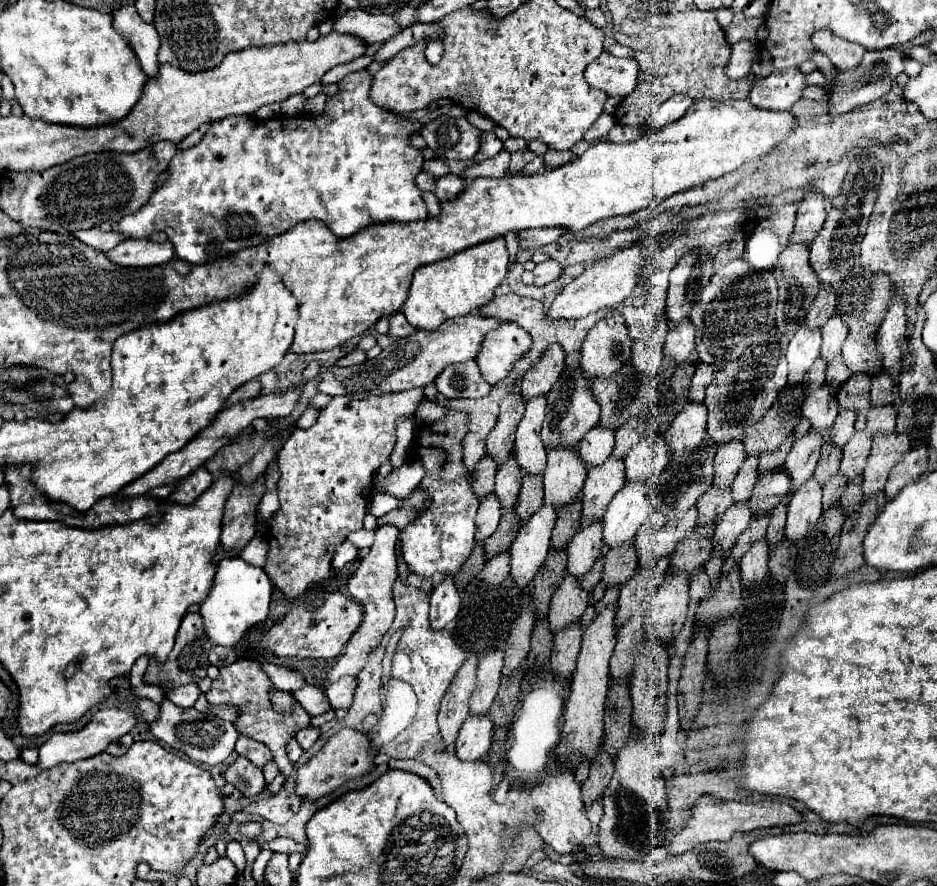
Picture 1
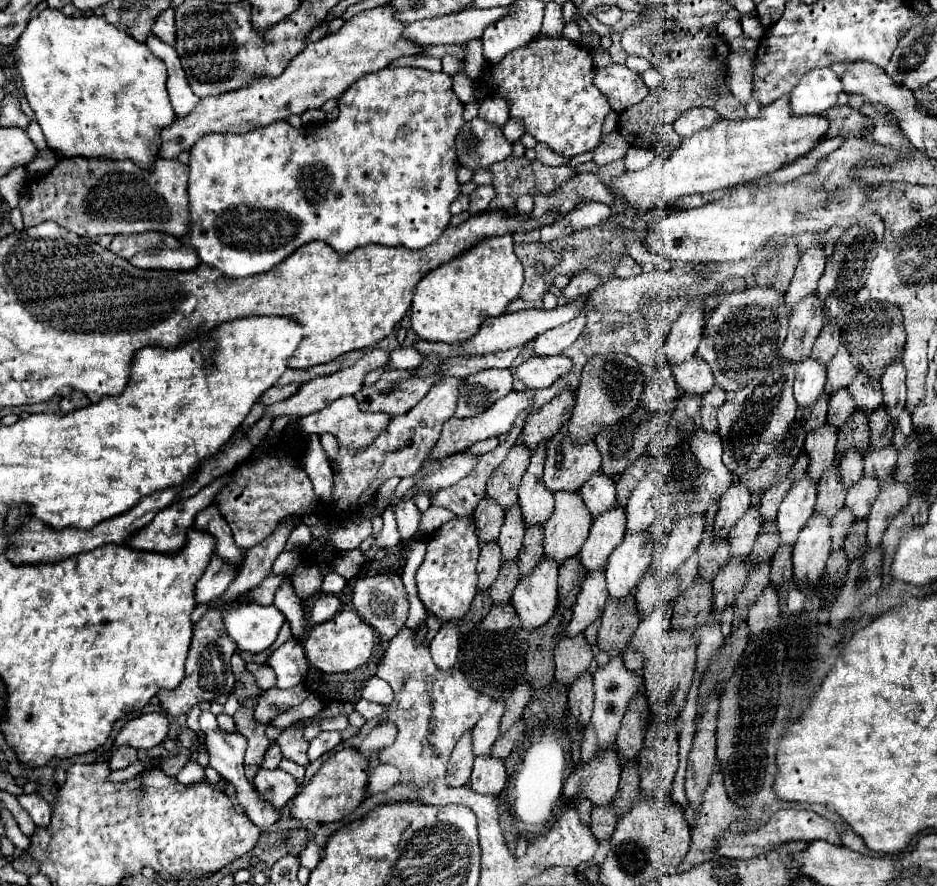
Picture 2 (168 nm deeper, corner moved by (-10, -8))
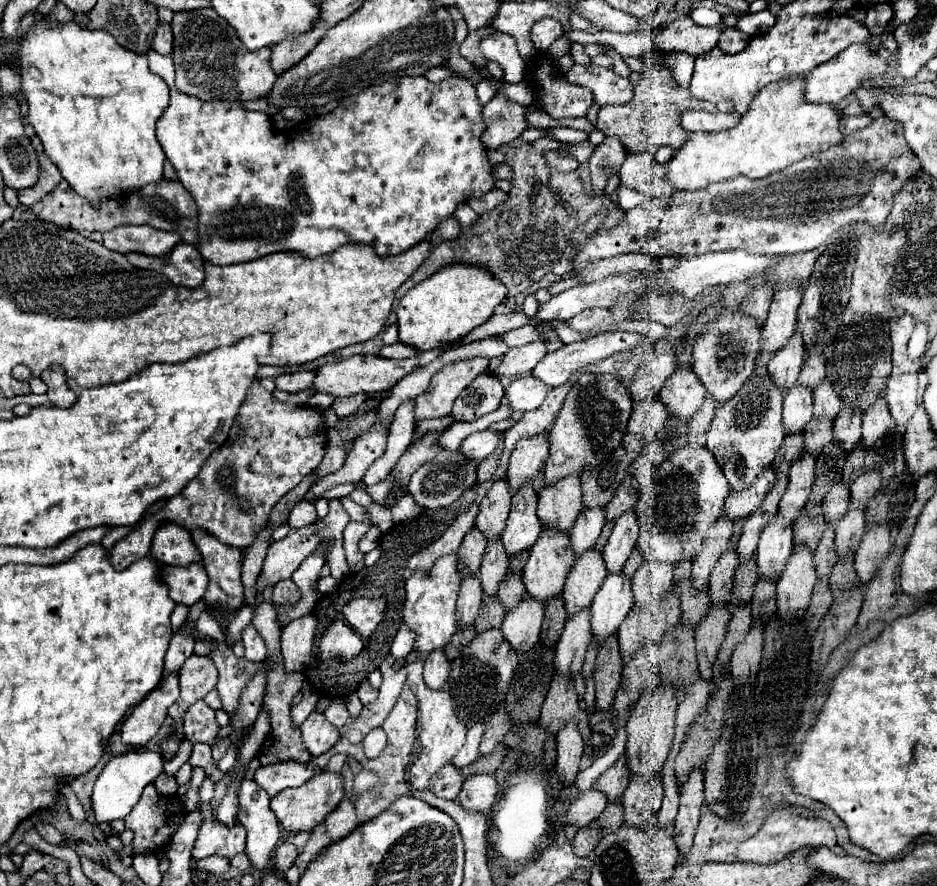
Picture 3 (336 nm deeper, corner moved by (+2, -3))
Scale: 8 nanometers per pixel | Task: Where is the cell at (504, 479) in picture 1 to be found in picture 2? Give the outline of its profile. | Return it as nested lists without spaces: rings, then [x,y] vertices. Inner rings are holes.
[[[519,507],[513,509],[513,513],[505,513],[505,523],[499,535],[499,547],[501,547],[501,563],[513,561],[519,555],[521,543],[523,543],[523,533],[525,533],[525,525],[523,525],[523,517],[519,513]]]

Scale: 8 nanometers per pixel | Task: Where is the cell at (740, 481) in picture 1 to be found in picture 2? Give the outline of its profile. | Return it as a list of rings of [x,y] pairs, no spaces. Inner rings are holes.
[[[751,507],[745,511],[745,517],[741,517],[741,521],[729,533],[729,547],[731,547],[729,557],[747,559],[751,555],[759,529],[761,529],[761,519],[757,517],[757,507]]]

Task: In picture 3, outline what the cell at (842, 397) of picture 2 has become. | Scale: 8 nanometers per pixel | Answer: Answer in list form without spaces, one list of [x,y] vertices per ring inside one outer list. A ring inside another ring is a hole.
[[[813,418],[809,422],[809,428],[805,428],[805,450],[815,452],[815,456],[819,456],[823,446],[833,440],[831,430],[833,430],[833,422],[831,420]]]

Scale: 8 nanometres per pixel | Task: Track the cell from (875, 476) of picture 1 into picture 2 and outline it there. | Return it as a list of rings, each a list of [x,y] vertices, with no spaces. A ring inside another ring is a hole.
[[[893,477],[885,479],[879,487],[879,495],[871,507],[869,519],[867,519],[867,545],[871,549],[877,549],[881,543],[881,537],[885,529],[889,527],[889,521],[905,509],[909,501],[909,489],[905,485],[893,485]]]

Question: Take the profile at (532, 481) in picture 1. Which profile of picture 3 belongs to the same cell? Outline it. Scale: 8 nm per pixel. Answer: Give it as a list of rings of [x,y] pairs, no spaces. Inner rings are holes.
[[[509,570],[505,574],[505,580],[499,586],[499,592],[497,592],[497,596],[501,598],[501,602],[505,604],[505,610],[509,610],[511,606],[515,606],[523,598],[523,594],[525,594],[525,584],[523,584],[521,574]]]

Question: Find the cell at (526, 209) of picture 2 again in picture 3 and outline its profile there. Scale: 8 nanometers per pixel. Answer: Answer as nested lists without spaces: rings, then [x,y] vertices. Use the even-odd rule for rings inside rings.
[[[453,262],[439,268],[429,278],[415,284],[397,306],[399,342],[415,346],[419,350],[437,348],[445,340],[457,340],[467,336],[473,328],[481,326],[493,316],[497,304],[507,298],[507,288],[485,266]]]

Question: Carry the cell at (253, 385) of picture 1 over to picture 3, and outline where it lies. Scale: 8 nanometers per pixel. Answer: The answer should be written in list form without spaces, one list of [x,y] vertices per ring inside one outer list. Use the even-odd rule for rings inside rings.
[[[293,372],[293,374],[281,374],[275,378],[275,386],[277,390],[285,390],[285,392],[299,392],[309,388],[309,384],[313,382],[313,372]]]

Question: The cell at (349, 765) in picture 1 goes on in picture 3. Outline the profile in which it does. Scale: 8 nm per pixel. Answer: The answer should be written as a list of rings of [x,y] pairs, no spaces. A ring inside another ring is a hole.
[[[323,770],[321,774],[317,774],[315,778],[307,780],[303,786],[295,788],[295,790],[287,790],[287,792],[279,792],[277,796],[271,798],[271,810],[275,812],[275,816],[279,818],[279,822],[283,824],[285,830],[289,832],[311,832],[317,824],[321,824],[325,820],[325,816],[329,812],[333,812],[341,798],[345,794],[345,782],[341,772],[331,772],[331,770]]]

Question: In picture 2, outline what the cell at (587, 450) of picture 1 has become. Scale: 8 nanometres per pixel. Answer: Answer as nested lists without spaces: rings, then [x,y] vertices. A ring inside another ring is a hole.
[[[601,471],[595,473],[585,483],[585,489],[581,489],[581,499],[593,519],[603,515],[605,511],[611,511],[615,507],[615,481],[611,477],[605,477]]]

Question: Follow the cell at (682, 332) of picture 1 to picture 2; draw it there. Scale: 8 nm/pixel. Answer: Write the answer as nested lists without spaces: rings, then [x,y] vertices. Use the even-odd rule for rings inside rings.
[[[695,355],[689,357],[689,361],[677,365],[677,369],[673,369],[673,377],[679,389],[689,395],[705,395],[713,389],[713,373],[709,365],[705,365]]]

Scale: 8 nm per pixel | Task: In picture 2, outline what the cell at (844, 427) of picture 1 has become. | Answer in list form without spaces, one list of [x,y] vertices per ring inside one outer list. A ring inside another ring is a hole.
[[[853,449],[847,451],[847,455],[841,459],[839,473],[841,473],[841,481],[845,489],[853,487],[853,483],[863,477],[863,453],[853,451]]]

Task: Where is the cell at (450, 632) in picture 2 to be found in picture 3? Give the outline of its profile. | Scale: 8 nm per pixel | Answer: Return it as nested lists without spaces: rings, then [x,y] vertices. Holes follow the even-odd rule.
[[[437,648],[437,652],[431,652],[423,664],[425,664],[425,682],[429,684],[429,688],[443,688],[449,674],[449,660],[445,656],[445,650]]]

